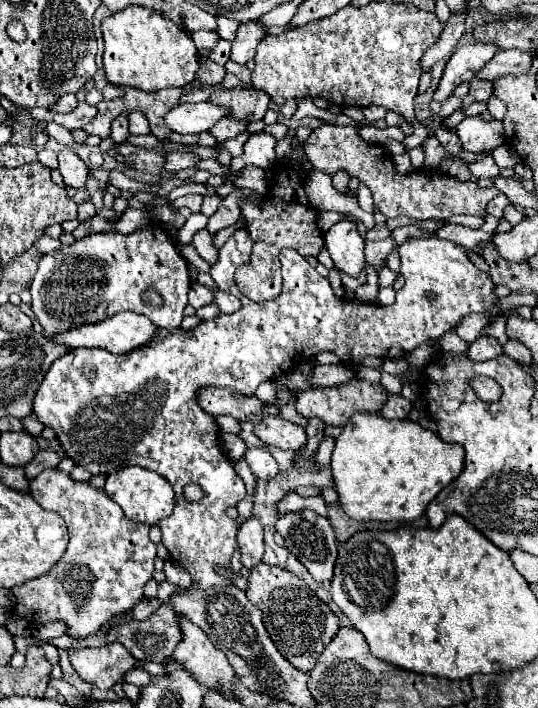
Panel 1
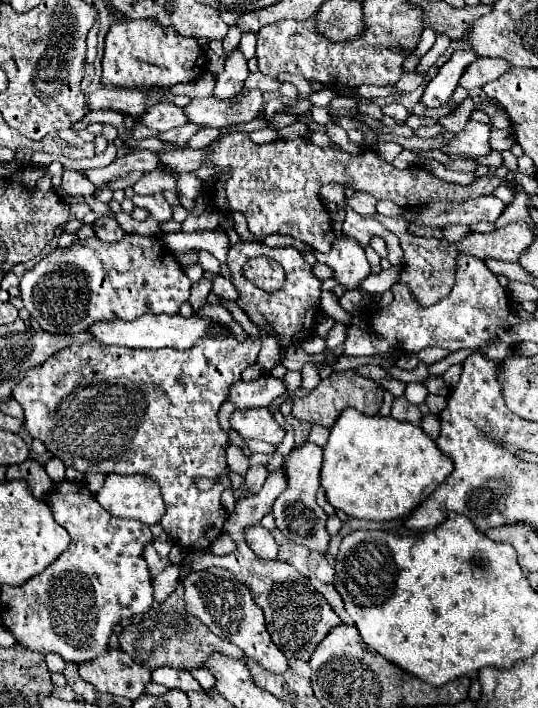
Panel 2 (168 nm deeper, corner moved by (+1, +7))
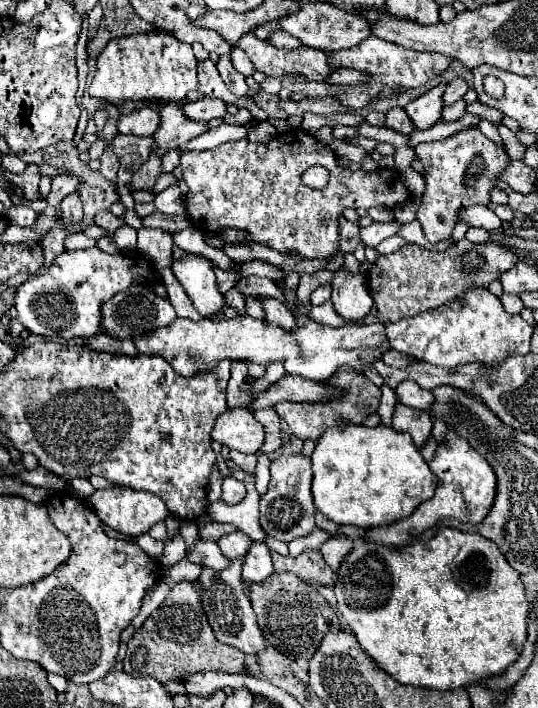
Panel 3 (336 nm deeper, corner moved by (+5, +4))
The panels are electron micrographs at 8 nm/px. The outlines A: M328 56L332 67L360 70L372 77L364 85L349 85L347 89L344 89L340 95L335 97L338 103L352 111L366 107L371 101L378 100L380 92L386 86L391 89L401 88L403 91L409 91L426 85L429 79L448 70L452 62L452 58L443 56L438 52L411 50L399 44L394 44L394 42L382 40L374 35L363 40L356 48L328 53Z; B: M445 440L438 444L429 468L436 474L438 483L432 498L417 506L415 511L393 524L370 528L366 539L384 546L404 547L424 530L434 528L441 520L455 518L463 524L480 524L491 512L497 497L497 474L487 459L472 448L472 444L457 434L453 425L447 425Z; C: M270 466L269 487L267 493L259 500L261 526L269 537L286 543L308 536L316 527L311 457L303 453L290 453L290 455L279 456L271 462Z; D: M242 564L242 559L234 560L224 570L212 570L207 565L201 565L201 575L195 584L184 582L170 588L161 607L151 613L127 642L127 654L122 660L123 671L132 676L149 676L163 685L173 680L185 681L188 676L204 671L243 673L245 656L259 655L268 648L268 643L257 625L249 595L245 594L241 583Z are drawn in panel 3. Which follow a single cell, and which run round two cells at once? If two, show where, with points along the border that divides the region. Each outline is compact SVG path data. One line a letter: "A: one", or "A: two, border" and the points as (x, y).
A: one
B: one
C: one
D: two, border (195, 584), (200, 605), (213, 635), (222, 643), (236, 647), (245, 655)

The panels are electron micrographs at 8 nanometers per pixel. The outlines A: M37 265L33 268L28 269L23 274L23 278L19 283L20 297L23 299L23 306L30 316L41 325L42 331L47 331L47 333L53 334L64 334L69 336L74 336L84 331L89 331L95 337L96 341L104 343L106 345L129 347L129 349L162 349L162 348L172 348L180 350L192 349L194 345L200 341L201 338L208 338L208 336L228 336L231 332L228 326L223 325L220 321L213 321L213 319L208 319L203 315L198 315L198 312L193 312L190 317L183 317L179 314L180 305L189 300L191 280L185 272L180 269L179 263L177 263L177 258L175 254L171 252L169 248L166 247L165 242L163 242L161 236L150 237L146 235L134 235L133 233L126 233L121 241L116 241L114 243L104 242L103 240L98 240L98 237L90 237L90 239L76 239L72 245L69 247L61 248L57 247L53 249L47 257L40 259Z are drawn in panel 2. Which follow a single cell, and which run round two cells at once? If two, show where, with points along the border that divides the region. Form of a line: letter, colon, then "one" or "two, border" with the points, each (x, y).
A: two, border (178, 313), (147, 313), (132, 320), (118, 318), (100, 320), (94, 323), (88, 330)

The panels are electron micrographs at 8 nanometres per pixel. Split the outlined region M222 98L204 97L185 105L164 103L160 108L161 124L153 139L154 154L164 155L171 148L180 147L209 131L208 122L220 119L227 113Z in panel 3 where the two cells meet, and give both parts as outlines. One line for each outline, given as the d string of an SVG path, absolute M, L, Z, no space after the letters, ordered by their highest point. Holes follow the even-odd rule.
M204 97L194 103L189 101L181 107L185 116L191 117L191 120L209 122L216 118L223 118L227 113L227 105L222 98Z
M164 103L160 108L160 116L160 128L152 136L155 140L153 153L157 155L164 155L171 148L188 144L209 131L208 122L191 120L191 117L185 116L180 105Z

